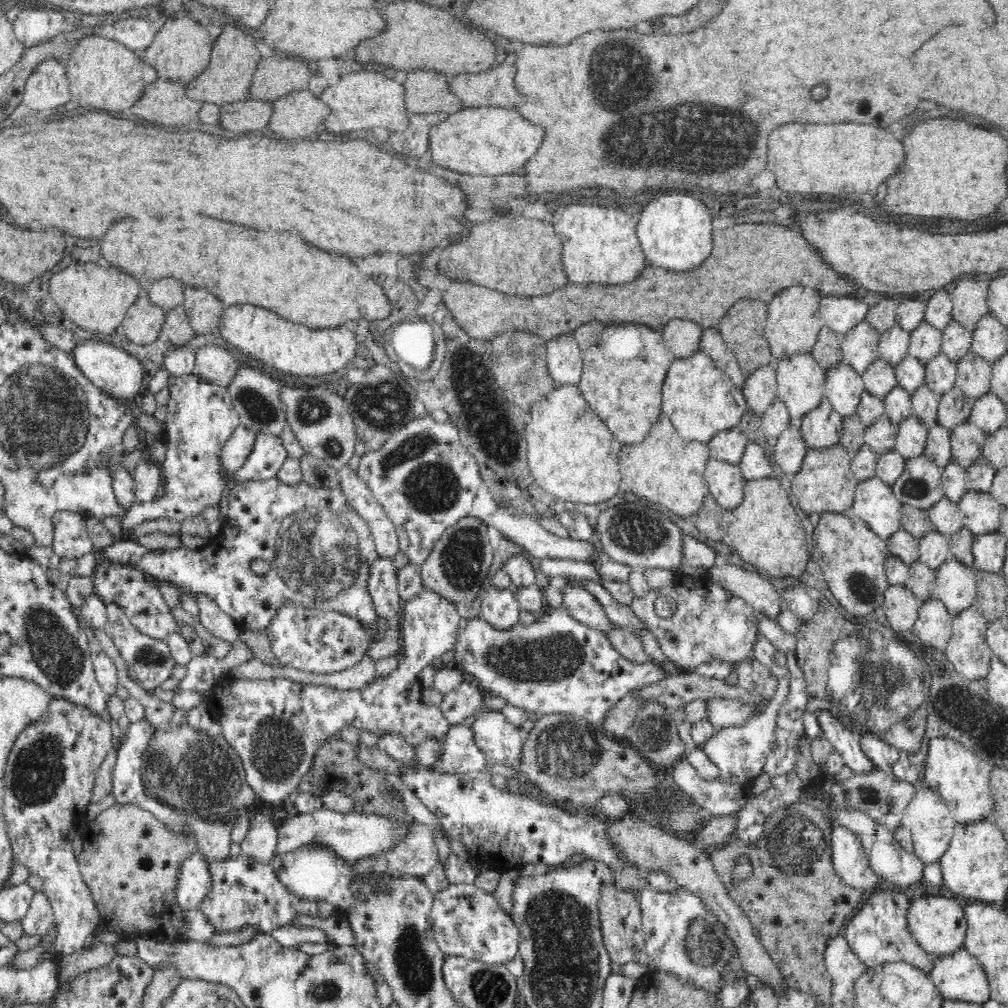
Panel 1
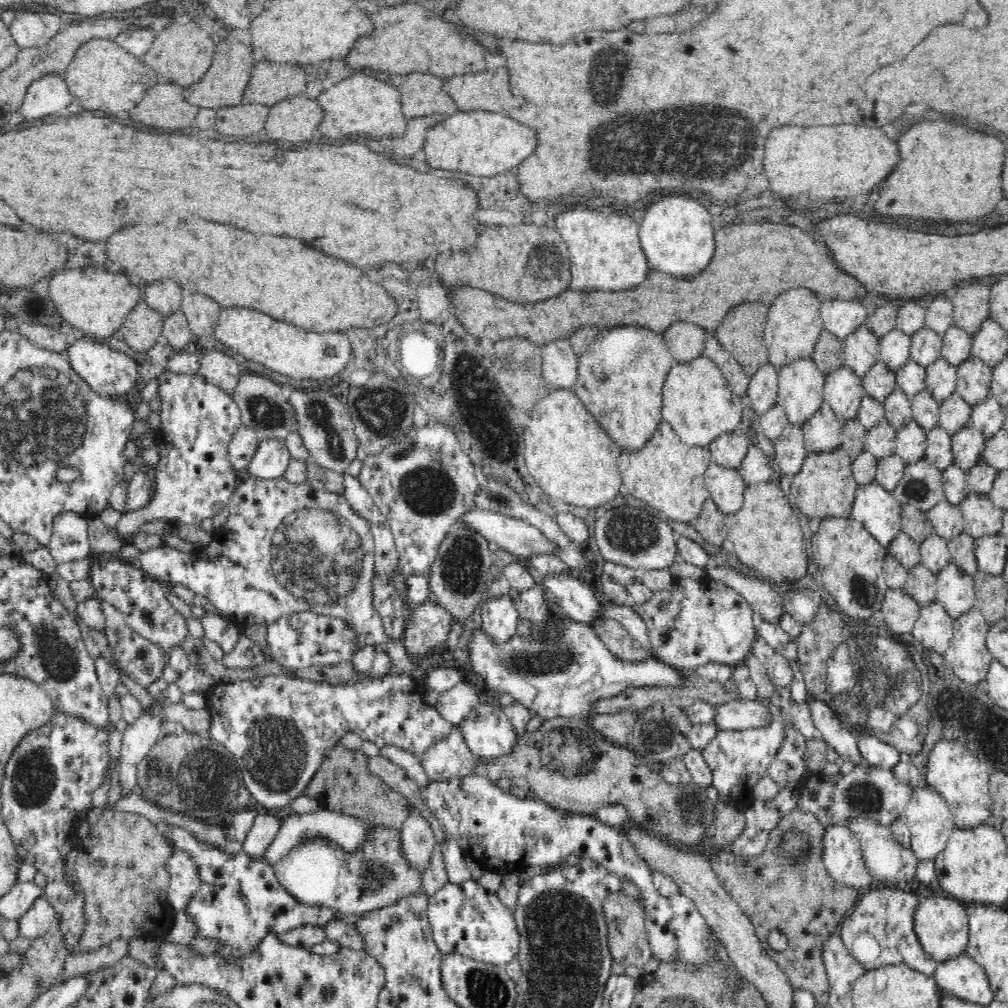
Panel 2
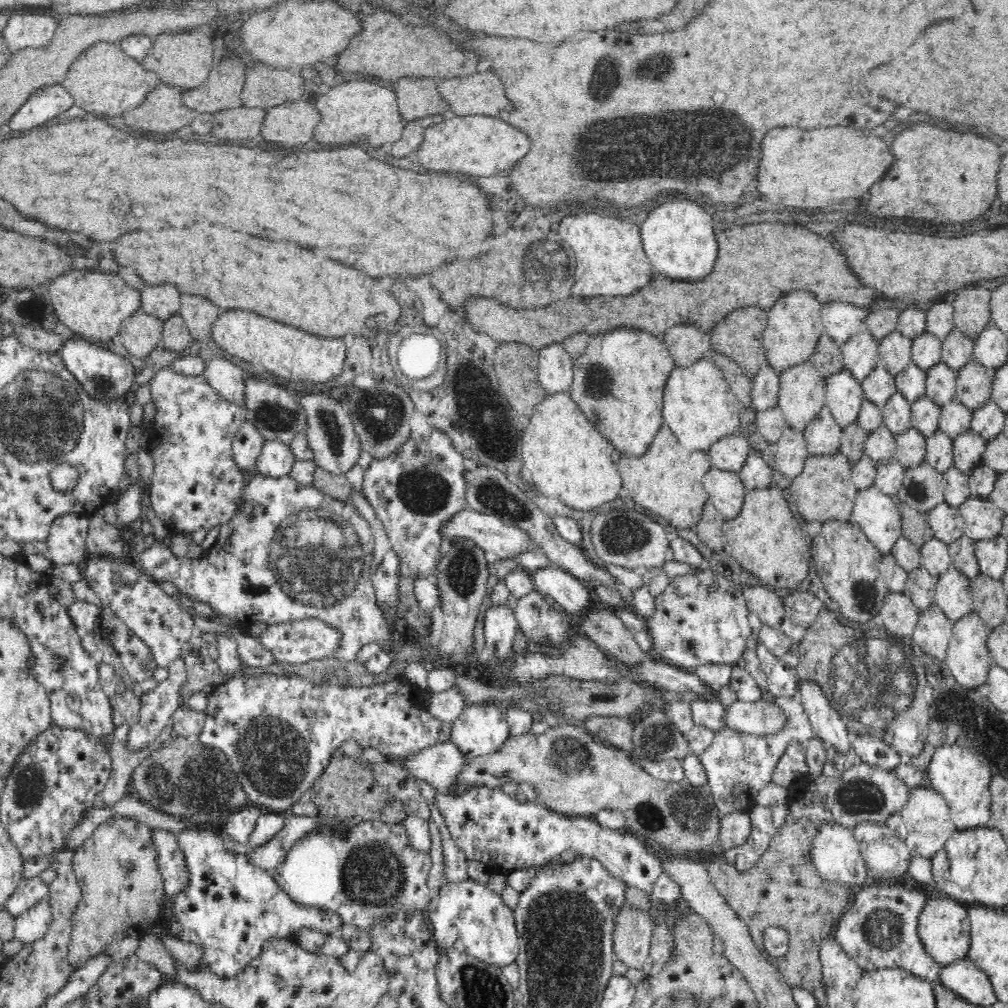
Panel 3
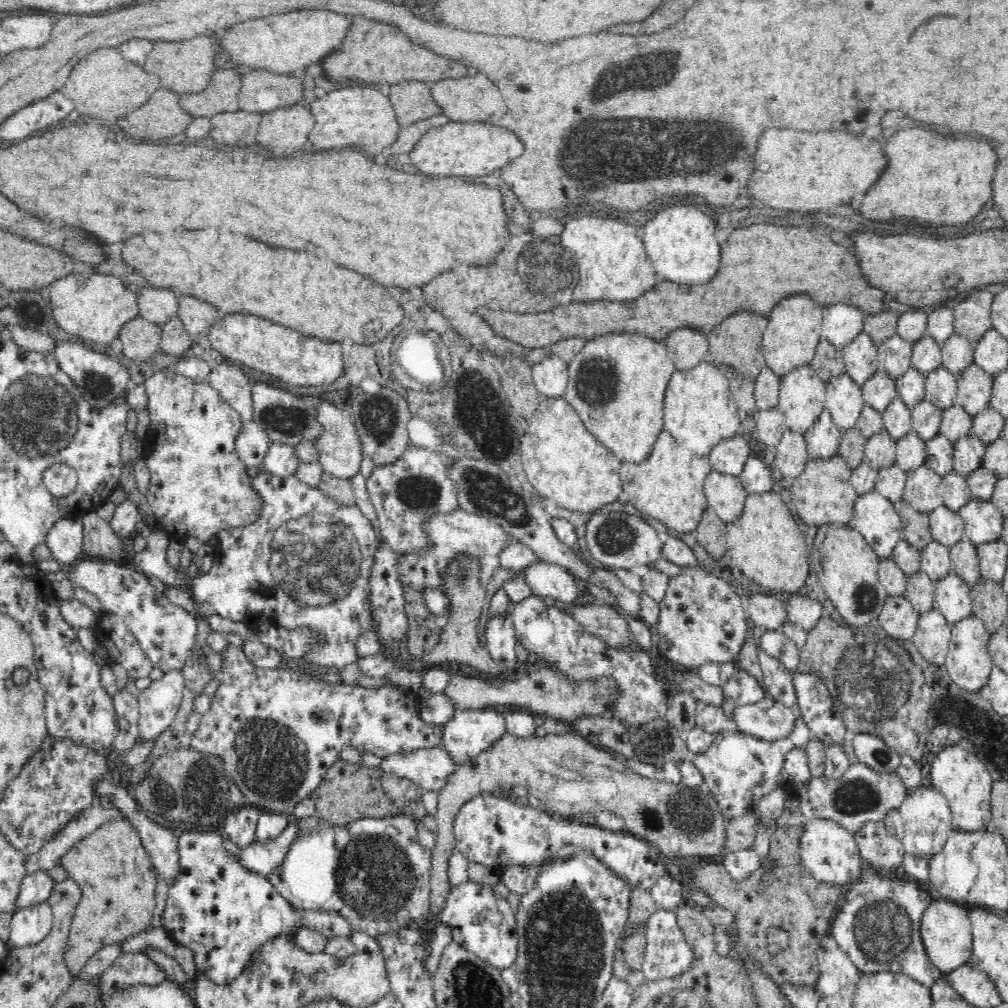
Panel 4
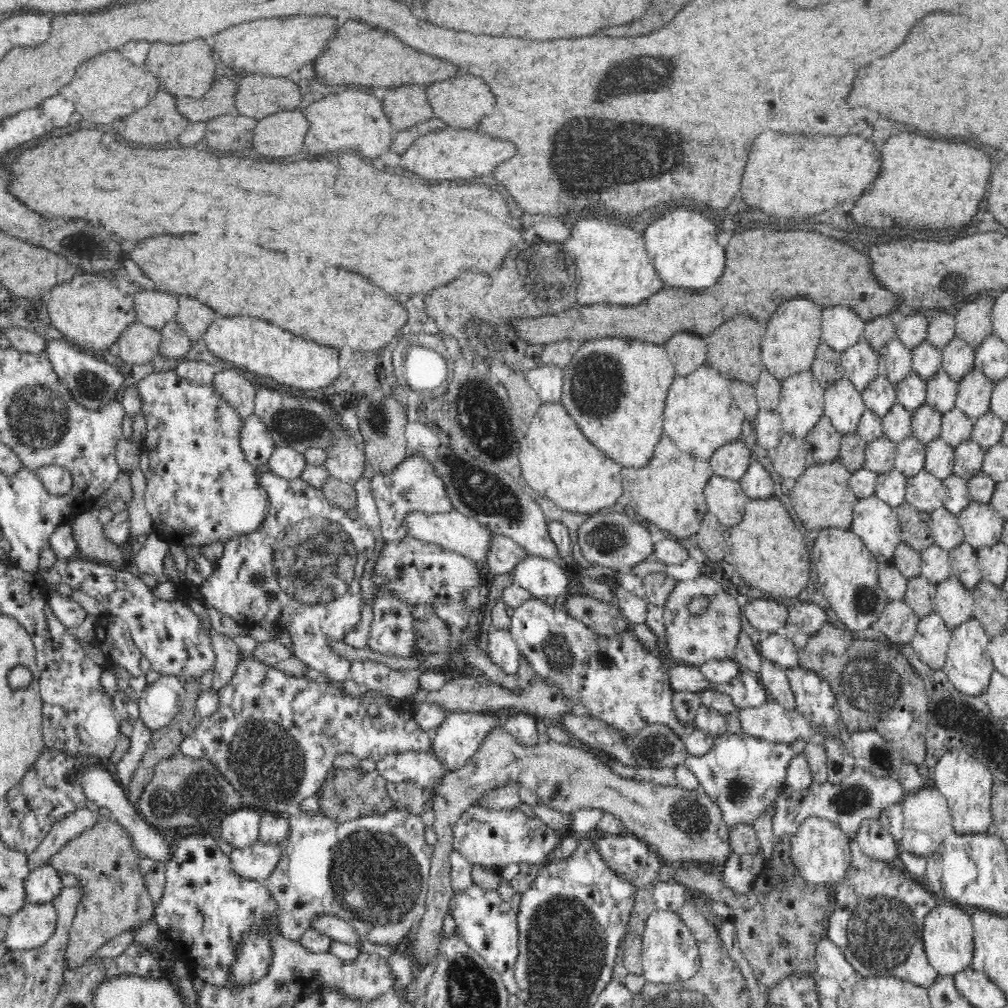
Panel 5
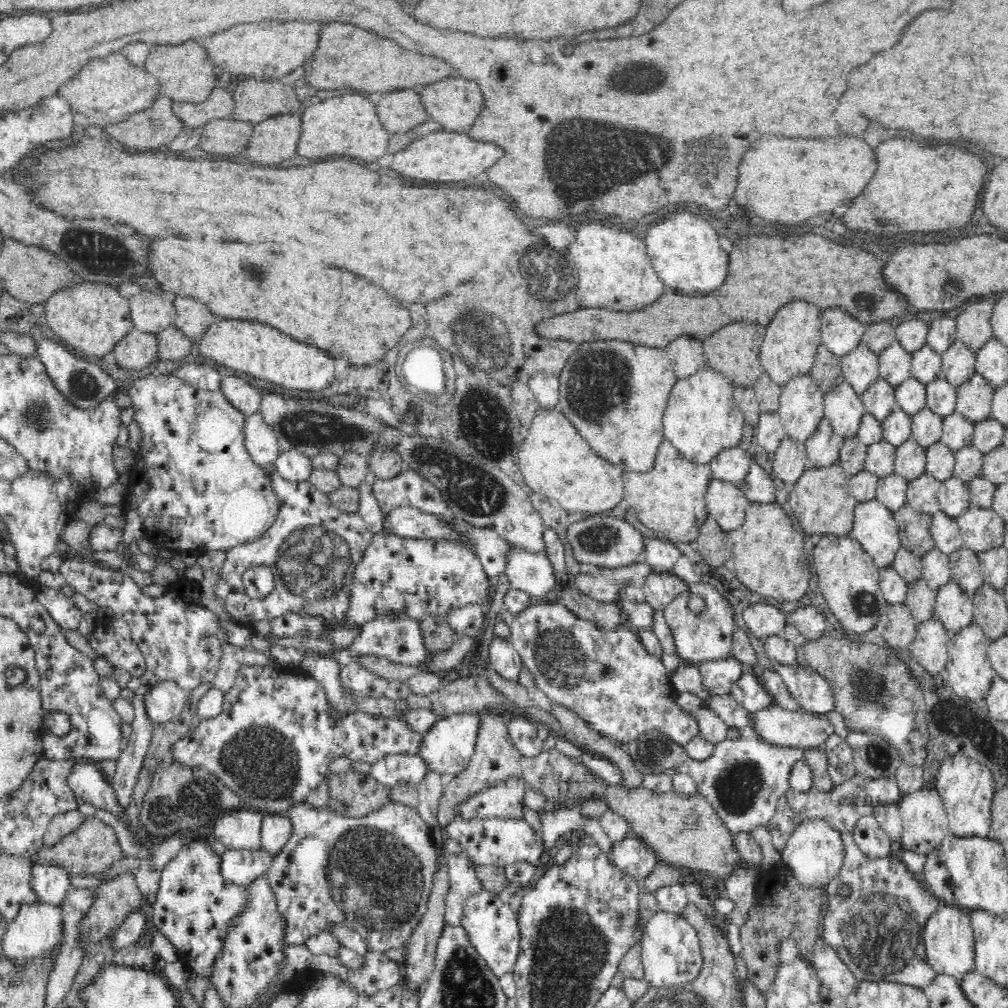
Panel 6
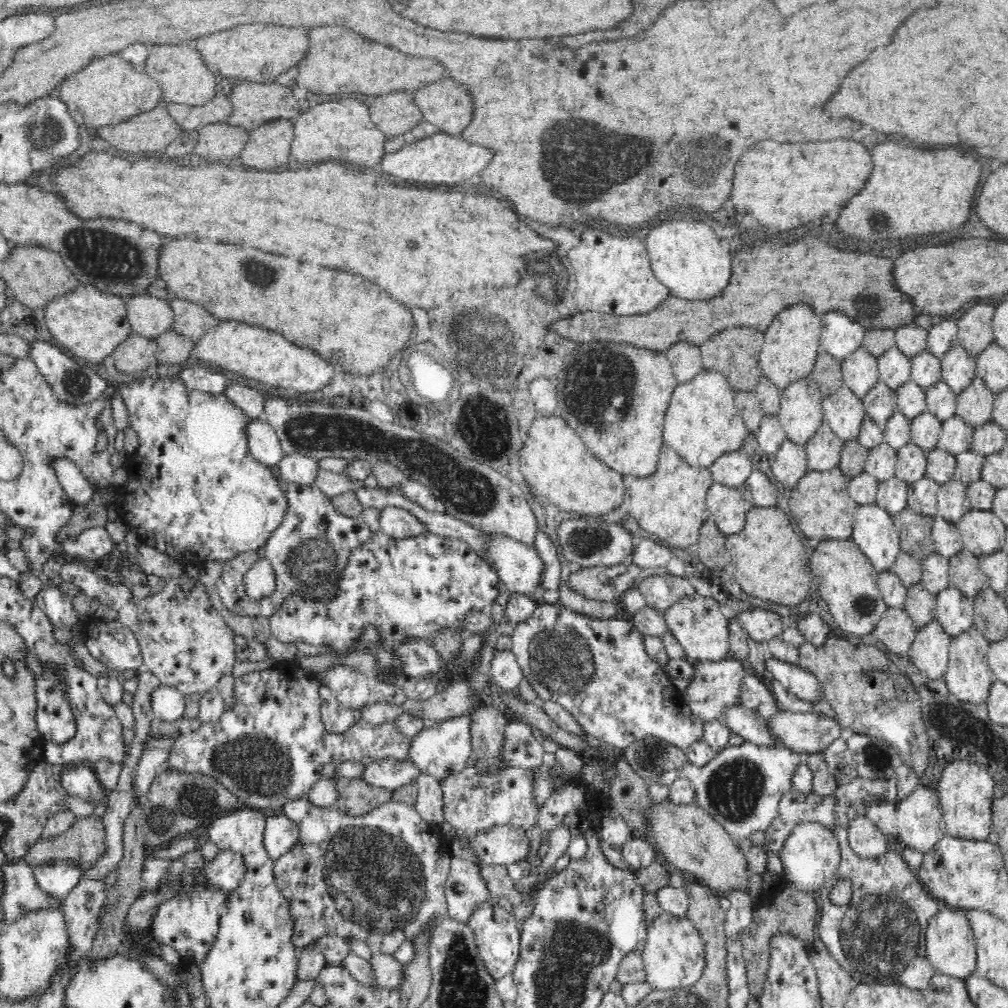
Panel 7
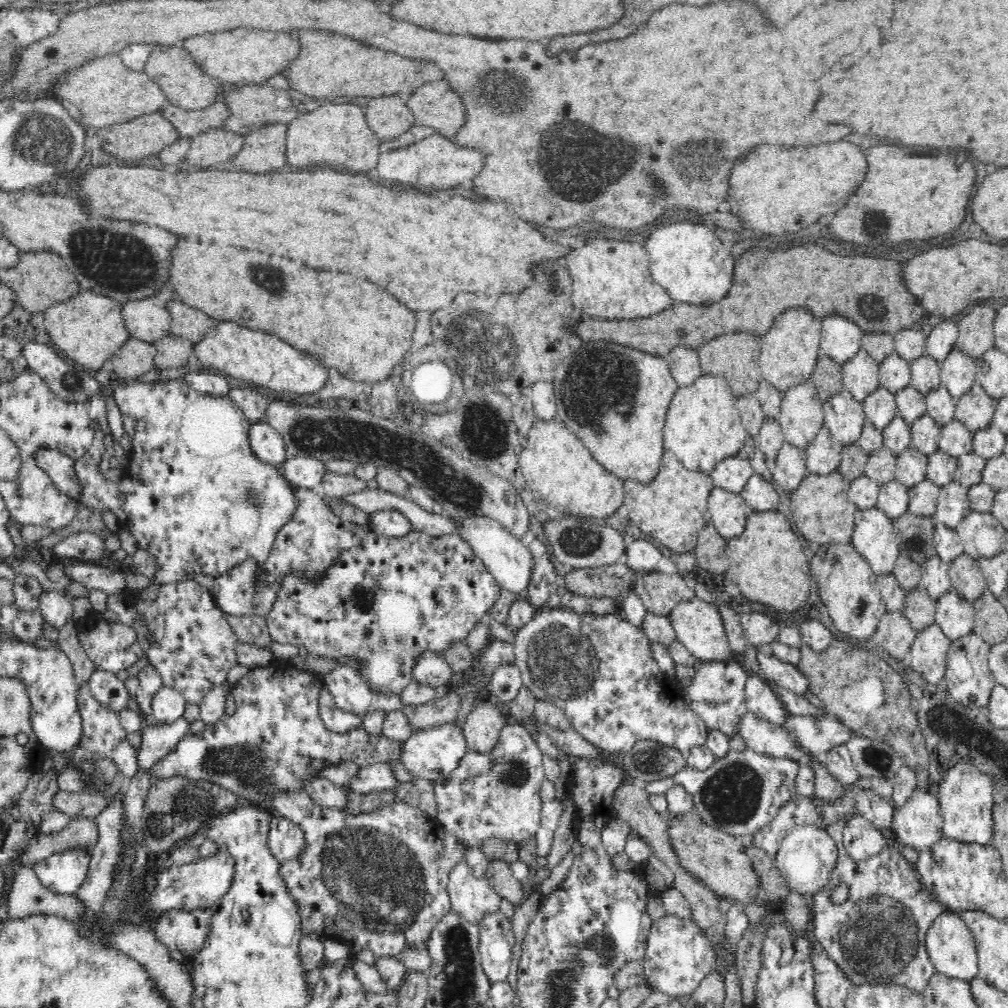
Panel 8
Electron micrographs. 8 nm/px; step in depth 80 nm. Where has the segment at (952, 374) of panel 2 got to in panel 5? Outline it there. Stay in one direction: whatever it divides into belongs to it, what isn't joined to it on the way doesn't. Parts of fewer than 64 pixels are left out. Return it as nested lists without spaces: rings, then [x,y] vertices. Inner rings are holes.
[[[940,367],[938,372],[926,381],[925,403],[944,414],[955,407],[958,384]]]

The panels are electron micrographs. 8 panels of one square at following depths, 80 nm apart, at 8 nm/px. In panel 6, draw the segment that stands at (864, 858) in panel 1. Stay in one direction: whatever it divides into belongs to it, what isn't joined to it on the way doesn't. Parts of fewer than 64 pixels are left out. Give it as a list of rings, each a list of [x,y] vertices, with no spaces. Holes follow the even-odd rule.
[[[805,818],[801,821],[781,853],[782,862],[794,872],[801,885],[813,888],[821,888],[833,882],[841,874],[846,859],[842,833],[819,818]]]

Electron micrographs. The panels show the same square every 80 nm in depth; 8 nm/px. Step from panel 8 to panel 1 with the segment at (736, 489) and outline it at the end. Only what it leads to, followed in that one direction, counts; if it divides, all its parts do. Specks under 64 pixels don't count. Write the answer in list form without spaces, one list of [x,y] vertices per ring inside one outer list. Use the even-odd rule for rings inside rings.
[[[726,429],[717,432],[708,442],[710,446],[710,457],[729,464],[738,465],[745,452],[751,437],[744,433],[736,432],[734,429]]]

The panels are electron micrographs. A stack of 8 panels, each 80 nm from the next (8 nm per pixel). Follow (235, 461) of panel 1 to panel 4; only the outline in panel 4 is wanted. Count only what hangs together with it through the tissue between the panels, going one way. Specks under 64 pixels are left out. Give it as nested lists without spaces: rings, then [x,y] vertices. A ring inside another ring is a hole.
[[[246,422],[236,437],[238,461],[252,473],[261,469],[262,460],[270,444],[268,435],[254,422]]]

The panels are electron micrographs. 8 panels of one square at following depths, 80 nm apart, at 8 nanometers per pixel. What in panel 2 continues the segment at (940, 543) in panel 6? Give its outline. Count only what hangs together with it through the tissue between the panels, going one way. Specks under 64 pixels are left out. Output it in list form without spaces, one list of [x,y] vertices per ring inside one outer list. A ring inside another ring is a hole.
[[[945,498],[926,512],[930,523],[933,525],[934,534],[950,540],[964,531],[965,521],[960,507],[952,504],[948,499]]]

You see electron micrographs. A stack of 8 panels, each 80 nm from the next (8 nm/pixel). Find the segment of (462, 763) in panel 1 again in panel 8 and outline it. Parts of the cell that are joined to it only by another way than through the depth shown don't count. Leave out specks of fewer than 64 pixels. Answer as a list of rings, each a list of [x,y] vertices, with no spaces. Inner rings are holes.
[[[382,761],[361,766],[358,774],[348,782],[347,788],[356,794],[373,796],[390,788],[395,789],[400,784],[402,782],[398,780],[394,766],[390,761]]]

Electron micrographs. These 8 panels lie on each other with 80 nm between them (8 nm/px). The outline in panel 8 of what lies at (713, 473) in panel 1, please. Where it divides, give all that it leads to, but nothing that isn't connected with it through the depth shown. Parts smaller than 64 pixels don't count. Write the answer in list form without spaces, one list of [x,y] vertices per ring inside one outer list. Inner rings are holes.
[[[714,487],[707,501],[711,523],[724,539],[736,538],[744,532],[746,518],[752,509],[743,502],[741,493]]]

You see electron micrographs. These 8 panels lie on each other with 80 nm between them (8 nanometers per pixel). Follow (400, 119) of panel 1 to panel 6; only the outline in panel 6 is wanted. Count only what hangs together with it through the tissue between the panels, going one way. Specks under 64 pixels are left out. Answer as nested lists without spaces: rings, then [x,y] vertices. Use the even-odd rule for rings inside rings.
[[[344,93],[341,96],[324,96],[324,99],[306,102],[301,112],[302,134],[298,153],[304,156],[358,156],[362,160],[378,160],[388,148],[390,131],[386,130],[376,103],[360,94]]]

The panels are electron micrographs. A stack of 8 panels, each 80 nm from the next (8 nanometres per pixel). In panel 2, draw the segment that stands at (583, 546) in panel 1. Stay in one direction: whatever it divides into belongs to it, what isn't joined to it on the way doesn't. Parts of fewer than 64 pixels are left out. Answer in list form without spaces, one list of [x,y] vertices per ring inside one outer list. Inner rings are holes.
[[[475,508],[466,512],[464,518],[458,526],[470,526],[471,528],[476,528],[486,539],[488,539],[488,545],[494,545],[495,549],[490,547],[492,553],[495,550],[505,551],[512,556],[517,556],[519,560],[526,561],[530,556],[540,556],[544,554],[554,554],[558,555],[560,552],[560,544],[554,539],[548,539],[538,528],[535,528],[528,520],[524,518],[513,518],[512,515],[506,513],[499,513],[487,510],[482,514],[478,512]],[[474,520],[480,520],[486,528],[478,528],[474,524]]]

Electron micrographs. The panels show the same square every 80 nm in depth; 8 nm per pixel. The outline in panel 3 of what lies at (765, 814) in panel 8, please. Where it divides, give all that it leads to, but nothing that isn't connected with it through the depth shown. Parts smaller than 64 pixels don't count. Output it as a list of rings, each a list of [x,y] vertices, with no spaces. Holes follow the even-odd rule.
[[[776,695],[768,698],[778,708],[788,710],[788,712],[784,712],[785,723],[776,732],[758,735],[757,733],[722,728],[715,731],[713,741],[702,754],[699,754],[708,777],[707,784],[712,789],[714,802],[720,813],[748,812],[750,806],[755,802],[758,792],[771,781],[776,761],[782,756],[786,745],[790,744],[792,738],[798,736],[798,740],[811,740],[815,737],[810,719],[807,718],[806,709],[802,703],[794,704],[792,702],[792,700],[798,702],[800,696]],[[794,710],[798,710],[798,720],[788,720],[792,714],[796,714]]]

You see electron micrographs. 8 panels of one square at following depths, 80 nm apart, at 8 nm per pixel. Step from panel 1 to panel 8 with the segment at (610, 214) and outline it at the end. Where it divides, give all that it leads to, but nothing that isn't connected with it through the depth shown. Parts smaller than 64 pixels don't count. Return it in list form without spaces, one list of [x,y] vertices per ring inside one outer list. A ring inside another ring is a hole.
[[[605,234],[588,236],[584,246],[572,249],[570,254],[566,254],[565,260],[572,280],[572,302],[586,314],[604,319],[633,319],[653,315],[674,302],[666,288],[654,281],[647,250],[640,242],[609,240]]]

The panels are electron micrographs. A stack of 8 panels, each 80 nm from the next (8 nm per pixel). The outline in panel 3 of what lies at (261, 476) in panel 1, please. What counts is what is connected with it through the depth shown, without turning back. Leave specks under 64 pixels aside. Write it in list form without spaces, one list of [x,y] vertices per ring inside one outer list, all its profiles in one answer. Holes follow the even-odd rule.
[[[282,440],[265,441],[262,452],[251,473],[282,478],[289,474],[295,457]]]

